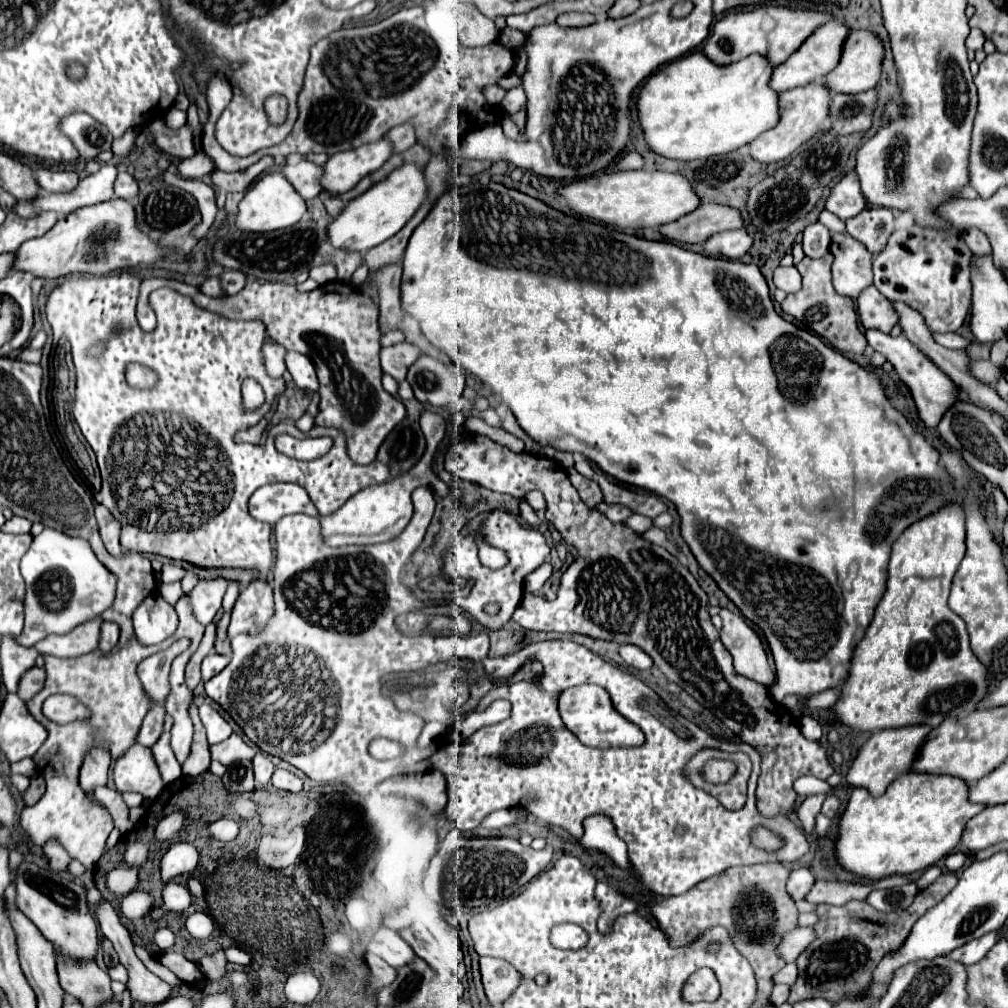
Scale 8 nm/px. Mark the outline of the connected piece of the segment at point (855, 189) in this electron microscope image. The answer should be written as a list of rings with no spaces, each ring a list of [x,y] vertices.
[[[851,169],[841,177],[839,183],[835,183],[831,187],[831,193],[825,201],[825,209],[845,221],[845,219],[861,213],[863,207],[865,207],[865,195],[861,191],[857,173]]]

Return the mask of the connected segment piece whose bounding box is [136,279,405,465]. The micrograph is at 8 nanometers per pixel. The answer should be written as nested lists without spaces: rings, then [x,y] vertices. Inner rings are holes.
[[[145,279],[139,289],[136,316],[141,329],[153,331],[155,315],[149,307],[151,291],[159,287],[189,287],[189,297],[201,309],[213,311],[227,319],[261,321],[267,335],[281,343],[287,351],[307,353],[313,361],[321,385],[319,413],[315,425],[335,427],[345,435],[347,455],[357,465],[375,461],[381,441],[405,417],[405,407],[399,399],[389,395],[379,383],[379,305],[363,295],[355,285],[331,281],[309,293],[299,293],[291,283],[247,283],[235,297],[207,297],[199,289],[171,281],[171,279]]]

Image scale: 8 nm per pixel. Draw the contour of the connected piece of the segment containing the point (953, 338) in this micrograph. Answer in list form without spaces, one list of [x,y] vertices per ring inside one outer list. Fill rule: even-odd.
[[[933,333],[933,337],[939,345],[949,347],[949,349],[965,349],[969,345],[969,341],[957,333]]]

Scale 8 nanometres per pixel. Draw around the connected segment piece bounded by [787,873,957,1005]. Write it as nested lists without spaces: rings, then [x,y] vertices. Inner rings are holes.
[[[941,873],[933,885],[929,885],[915,897],[909,909],[897,913],[879,913],[865,901],[847,901],[845,905],[817,905],[815,915],[819,917],[819,921],[813,925],[815,939],[797,957],[799,977],[791,985],[787,1003],[793,1005],[801,999],[811,997],[825,997],[835,1003],[845,993],[861,993],[861,989],[869,985],[869,977],[877,961],[881,961],[881,957],[889,953],[889,949],[897,949],[897,945],[905,941],[905,935],[915,925],[915,921],[927,909],[935,907],[955,885],[957,877],[953,873]]]

